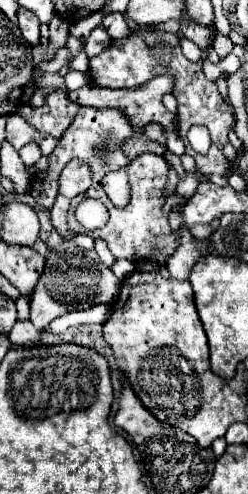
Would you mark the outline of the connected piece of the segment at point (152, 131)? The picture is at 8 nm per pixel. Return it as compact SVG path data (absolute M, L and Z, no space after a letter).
M151 122L144 127L144 133L154 141L160 143L163 147L165 147L166 151L168 151L166 146L166 139L164 138L164 129L161 124L157 122Z

